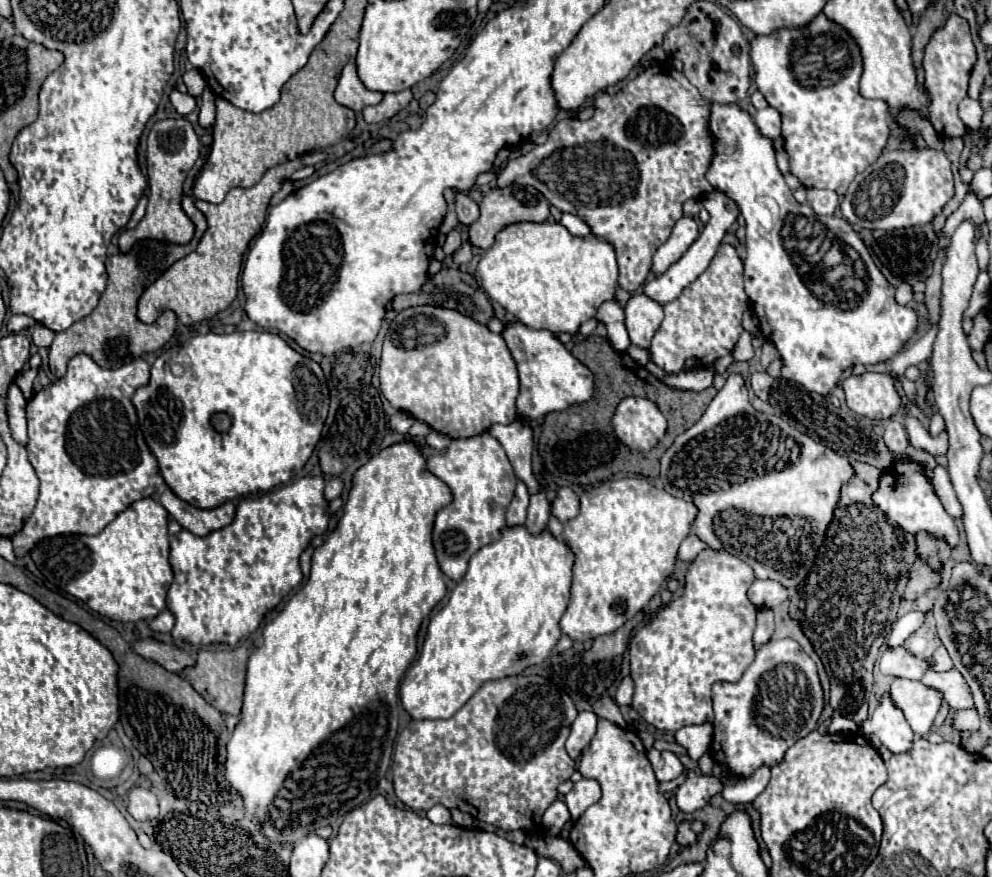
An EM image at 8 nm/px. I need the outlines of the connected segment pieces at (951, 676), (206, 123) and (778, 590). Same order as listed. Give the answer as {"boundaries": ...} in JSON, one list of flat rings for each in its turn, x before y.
{"boundaries":[[[929,666,927,674,923,674,921,682,941,688,945,700,949,702,949,706,953,710,961,710,961,708,971,708,973,706,973,698,969,694,969,688,967,688,967,684,965,684,965,680,963,680,963,676,959,674,957,668,951,668,947,672,935,672,933,666]],[[203,94,203,108,199,114,199,124,207,130,215,122,215,94]],[[755,580,749,590,747,598,753,602,755,608,773,608,787,600,787,588,783,588,775,580]]]}

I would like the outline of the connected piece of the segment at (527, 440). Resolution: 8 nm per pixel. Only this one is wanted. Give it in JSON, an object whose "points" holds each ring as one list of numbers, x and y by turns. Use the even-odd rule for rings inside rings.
{"points":[[517,418,515,422,503,426,503,424,495,424,489,430,491,436,495,436,501,446,505,448,509,462,517,474,519,480,523,480,523,484,527,486,529,494,537,494,541,490,541,484,537,482,533,470,531,470,531,450,533,450,533,432,529,428,529,424,521,418]]}

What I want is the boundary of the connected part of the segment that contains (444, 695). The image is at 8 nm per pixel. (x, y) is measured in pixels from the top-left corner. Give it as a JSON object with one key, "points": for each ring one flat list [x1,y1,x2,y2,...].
{"points":[[525,526,505,528,501,540,497,540,497,542,481,548,479,552,475,552,471,556,471,560,469,560,467,574,463,576,463,580,451,592,449,602,445,604,445,608,441,608,431,618,429,628,427,628,427,638,425,638,425,644,423,644,423,650,421,650,421,656,409,666,409,670,405,672,405,676,403,676,401,684,399,684,399,700,401,700,401,706,409,712,409,716,413,720,441,720,441,718,445,720,445,718,451,718,481,688,481,684,485,684,487,680,497,680,497,678,521,674,525,668,535,666,535,664,541,664,551,654,551,650,555,648,555,644,557,644,557,640,561,636,559,620,563,616,563,610,567,610,567,602,571,598,571,594,569,594,569,588,571,588,571,570,573,570,573,554,569,552,569,548,561,540,553,538,549,532,543,532,539,536,533,536,533,534,527,532]]}

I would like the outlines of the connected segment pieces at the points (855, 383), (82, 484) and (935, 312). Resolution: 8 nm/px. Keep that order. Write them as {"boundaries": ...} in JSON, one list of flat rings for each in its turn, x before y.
{"boundaries":[[[865,372,861,376,849,376,841,382,847,398,847,406,865,418,885,420,897,414,899,394,889,374]],[[77,354,75,358,71,358,67,374,63,378,33,394,27,404,27,452,29,462,41,480,41,490,31,518,25,522,23,530,13,536,13,550,17,558,29,554,41,540,59,534,95,536,127,506,141,498,153,496,155,490,165,484,159,474,155,456,151,454,151,450,147,450,147,442,143,438,143,432,139,430,135,406,131,402,131,394,135,394,139,386,147,386,149,370,151,364,143,358,123,364,117,370,107,370,97,366,91,356]],[[939,250,939,256,933,264,933,274,927,278,927,290,925,290,925,304,927,304,927,310,929,310,929,316,931,316,931,322,939,322,939,298,941,298,941,266,943,266,943,260,945,260,945,254,941,254]]]}

